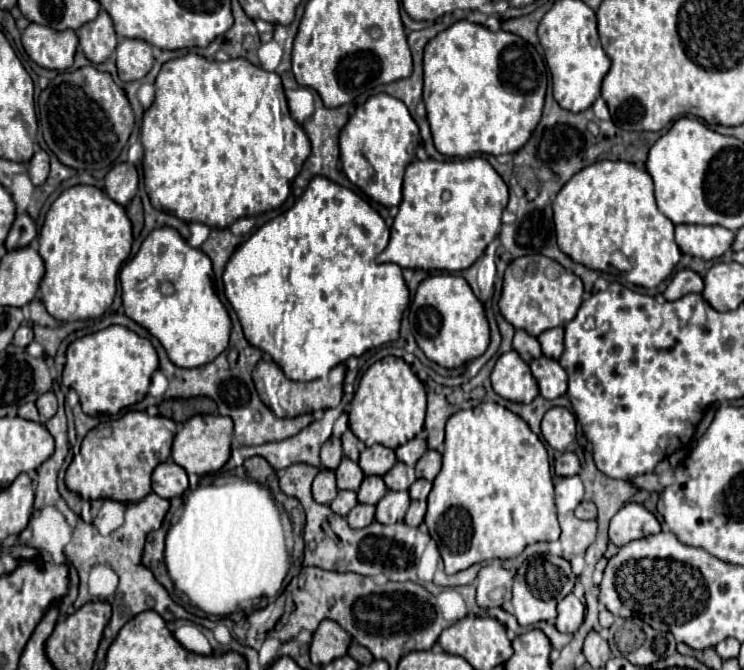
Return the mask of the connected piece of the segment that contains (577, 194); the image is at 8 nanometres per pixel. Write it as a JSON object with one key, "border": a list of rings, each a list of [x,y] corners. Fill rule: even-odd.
{"border":[[[598,161],[576,173],[554,199],[554,229],[558,247],[588,269],[606,273],[612,271],[614,253],[630,257],[628,275],[618,277],[646,289],[668,279],[682,255],[674,241],[674,223],[656,207],[652,177],[624,161]]]}

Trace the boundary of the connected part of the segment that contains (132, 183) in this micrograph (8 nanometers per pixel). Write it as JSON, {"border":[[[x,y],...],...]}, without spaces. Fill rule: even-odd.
{"border":[[[120,163],[112,167],[104,177],[104,189],[112,201],[116,201],[122,207],[128,207],[128,203],[138,191],[136,167],[132,163]]]}

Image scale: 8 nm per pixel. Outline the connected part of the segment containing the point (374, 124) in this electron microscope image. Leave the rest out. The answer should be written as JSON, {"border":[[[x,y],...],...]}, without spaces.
{"border":[[[378,93],[378,95],[370,97],[364,105],[360,105],[356,109],[356,113],[350,117],[350,121],[346,123],[346,127],[340,133],[340,161],[342,161],[342,169],[344,169],[346,177],[372,201],[386,205],[386,207],[398,205],[402,201],[404,169],[412,161],[410,151],[418,145],[418,135],[420,135],[418,125],[414,123],[412,115],[408,113],[406,105],[400,99],[386,95],[386,93]]]}

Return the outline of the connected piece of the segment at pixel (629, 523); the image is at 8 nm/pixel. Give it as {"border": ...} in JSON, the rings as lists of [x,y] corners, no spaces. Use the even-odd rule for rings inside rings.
{"border":[[[626,503],[610,521],[610,541],[616,547],[660,531],[662,527],[658,519],[638,503]]]}

